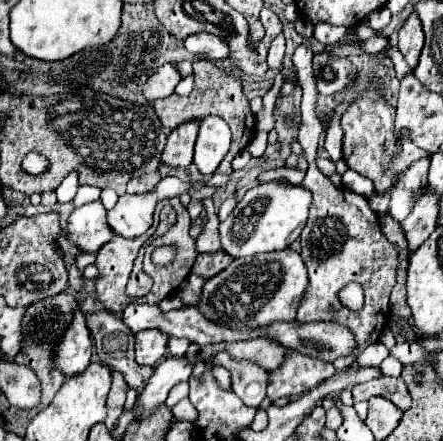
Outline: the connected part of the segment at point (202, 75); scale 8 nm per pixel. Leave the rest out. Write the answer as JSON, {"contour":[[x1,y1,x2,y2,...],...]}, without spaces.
{"contour":[[193,60,193,76,195,76,195,86,189,96,171,94,163,100,155,100,153,108,155,108,161,124,167,130,175,130,177,126,191,122,191,120,203,120,209,114,221,116,233,130,233,142,231,142,229,154,223,158,217,172,231,174,231,160,237,156,237,152,241,152,251,142,253,132,255,132,255,116,249,108,249,100,241,90,241,80,235,76,229,76,227,72,221,72,221,68,217,68,211,60]]}

